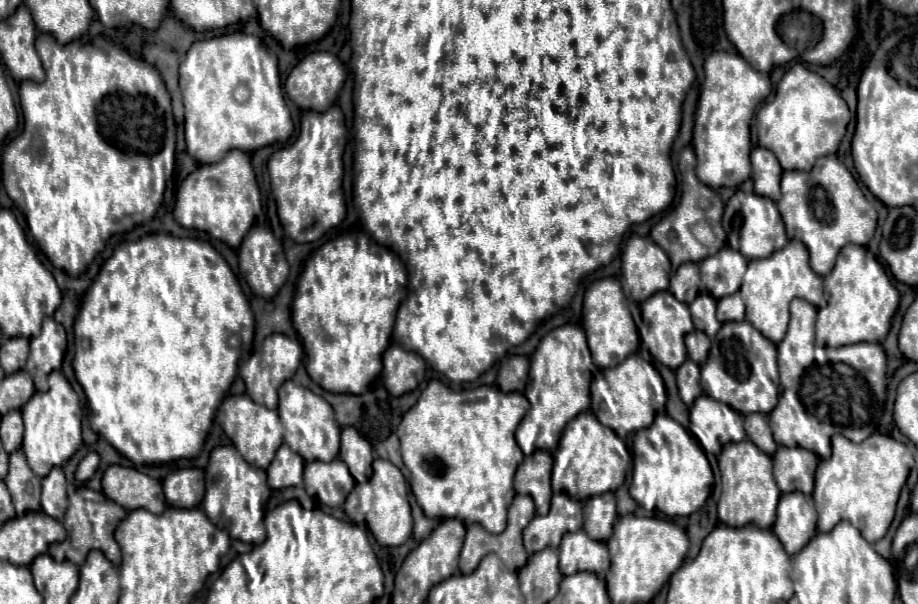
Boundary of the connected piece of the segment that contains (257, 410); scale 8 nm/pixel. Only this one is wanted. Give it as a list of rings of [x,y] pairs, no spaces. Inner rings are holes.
[[[240,394],[240,396],[226,396],[224,402],[218,408],[218,416],[224,416],[222,418],[222,428],[224,428],[226,436],[234,442],[236,450],[240,450],[244,460],[252,466],[268,468],[276,450],[282,444],[282,424],[280,424],[278,412],[270,410],[262,404],[256,404],[246,394]]]

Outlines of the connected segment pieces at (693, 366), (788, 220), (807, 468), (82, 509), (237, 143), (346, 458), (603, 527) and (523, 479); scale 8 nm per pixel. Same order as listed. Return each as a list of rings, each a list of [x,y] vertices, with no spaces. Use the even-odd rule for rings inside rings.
[[[686,360],[678,370],[676,370],[676,380],[678,380],[678,390],[680,398],[684,400],[686,406],[690,406],[700,394],[700,366],[692,360]]]
[[[824,156],[810,172],[784,172],[778,210],[786,224],[788,238],[801,241],[810,254],[810,268],[826,276],[844,244],[866,246],[876,230],[876,210],[864,198],[850,170],[836,158]]]
[[[780,446],[774,456],[774,480],[782,492],[812,494],[816,466],[818,456],[814,452]]]
[[[80,488],[69,498],[69,507],[63,521],[63,526],[67,532],[67,539],[50,546],[48,554],[58,562],[70,560],[70,562],[81,566],[86,560],[86,554],[92,548],[98,548],[104,552],[104,556],[112,564],[120,564],[120,546],[114,540],[114,530],[120,520],[126,518],[126,510],[118,506],[116,502],[108,500],[102,492],[94,492],[90,488]],[[70,542],[70,544],[68,544]],[[68,556],[68,558],[66,558]]]
[[[234,32],[194,42],[186,54],[186,60],[180,64],[180,90],[184,98],[186,148],[188,154],[200,164],[220,162],[224,154],[234,148],[254,152],[274,142],[286,142],[294,132],[290,110],[282,96],[278,58],[264,46],[258,36]]]
[[[342,428],[342,446],[340,460],[348,464],[348,470],[356,478],[356,482],[364,484],[372,474],[372,444],[356,432],[356,428]]]
[[[612,492],[594,496],[584,504],[584,532],[588,532],[592,540],[606,542],[612,534],[614,520],[616,520],[616,500]]]
[[[534,452],[524,458],[515,474],[514,490],[532,496],[538,514],[548,514],[550,510],[552,462],[550,452]]]

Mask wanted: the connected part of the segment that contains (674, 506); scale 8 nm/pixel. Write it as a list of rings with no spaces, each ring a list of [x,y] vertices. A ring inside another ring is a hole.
[[[666,414],[656,416],[656,420],[652,422],[652,426],[638,430],[634,436],[634,470],[632,470],[632,484],[630,484],[630,496],[644,508],[650,512],[662,512],[666,516],[688,516],[692,512],[696,512],[700,506],[704,506],[706,498],[712,492],[712,484],[714,484],[714,474],[704,450],[700,448],[698,440],[686,430],[682,428],[676,420],[672,420]]]

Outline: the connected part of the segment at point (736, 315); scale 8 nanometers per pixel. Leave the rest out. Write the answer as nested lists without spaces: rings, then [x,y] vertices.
[[[732,294],[726,298],[718,300],[718,312],[716,312],[720,322],[732,322],[732,320],[744,320],[745,304],[740,298],[740,294]]]

